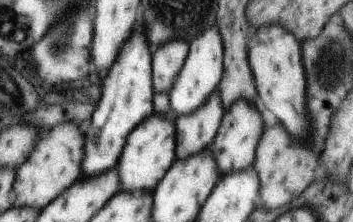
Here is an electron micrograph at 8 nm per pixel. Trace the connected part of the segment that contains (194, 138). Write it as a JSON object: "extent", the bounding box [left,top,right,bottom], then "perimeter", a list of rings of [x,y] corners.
{"extent":[174,91,224,159],"perimeter":[[[214,91],[201,107],[192,113],[175,116],[174,126],[177,131],[175,159],[186,159],[209,147],[224,114],[222,99]]]}

